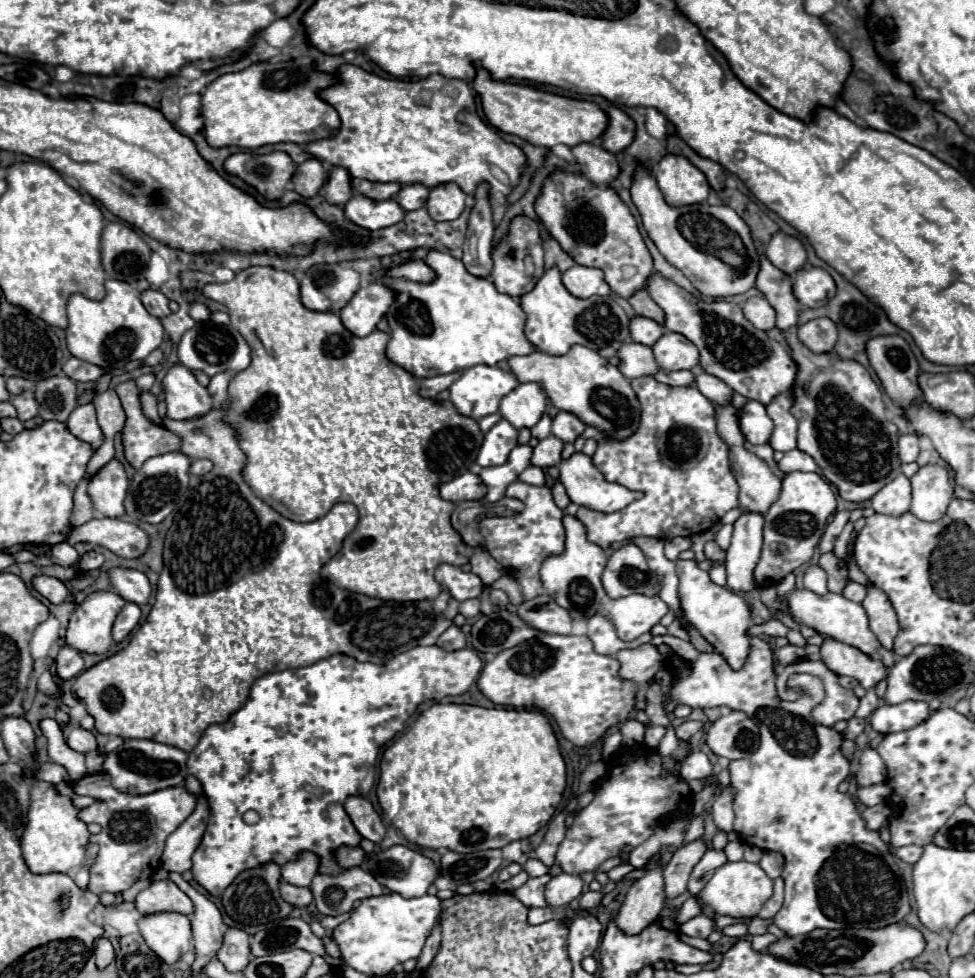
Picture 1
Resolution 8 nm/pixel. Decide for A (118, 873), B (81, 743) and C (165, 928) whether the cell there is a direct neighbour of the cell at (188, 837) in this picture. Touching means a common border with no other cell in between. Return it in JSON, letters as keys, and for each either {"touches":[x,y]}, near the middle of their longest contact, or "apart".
{"A":{"touches":[176,830]},"B":"apart","C":"apart"}

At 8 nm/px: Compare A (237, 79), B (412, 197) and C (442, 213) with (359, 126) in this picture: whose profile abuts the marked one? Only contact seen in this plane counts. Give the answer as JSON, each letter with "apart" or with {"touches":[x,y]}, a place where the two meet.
{"A":{"touches":[332,107]},"B":{"touches":[417,183]},"C":{"touches":[456,185]}}

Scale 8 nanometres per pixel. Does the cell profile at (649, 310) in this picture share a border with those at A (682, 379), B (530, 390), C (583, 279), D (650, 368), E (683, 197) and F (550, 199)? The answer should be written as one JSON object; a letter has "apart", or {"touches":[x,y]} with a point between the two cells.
{"A":"apart","B":"apart","C":"apart","D":"apart","E":"apart","F":{"touches":[636,291]}}

